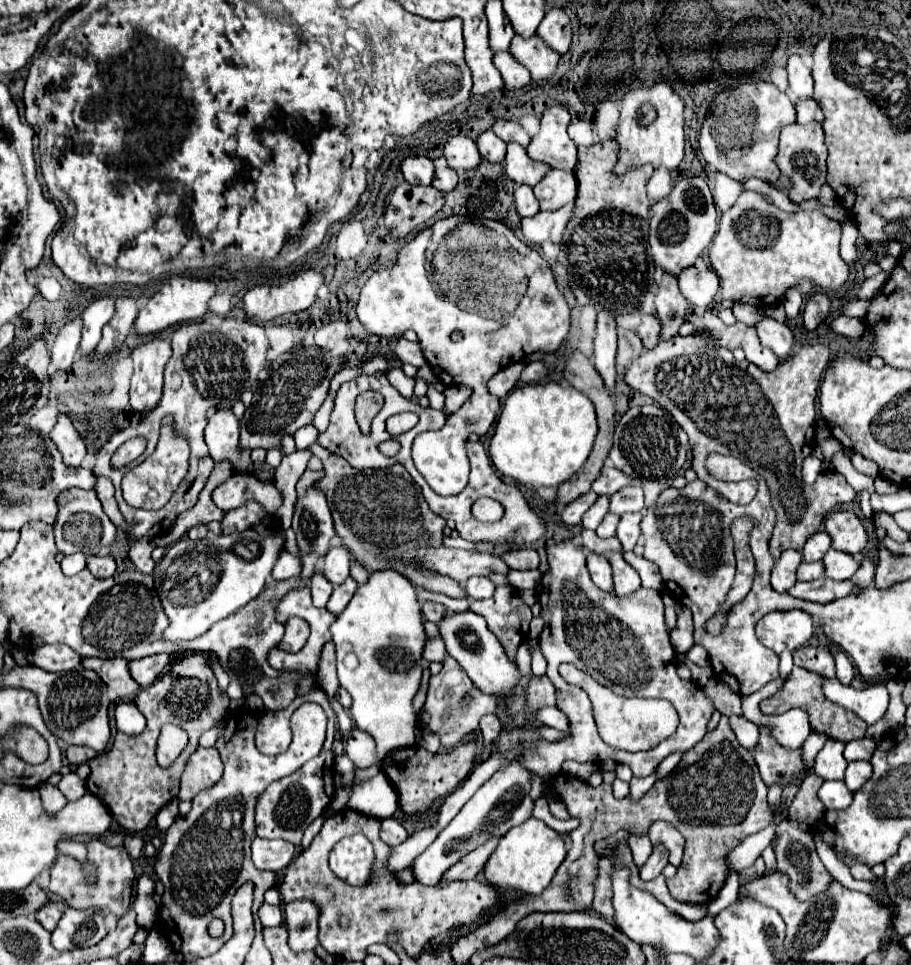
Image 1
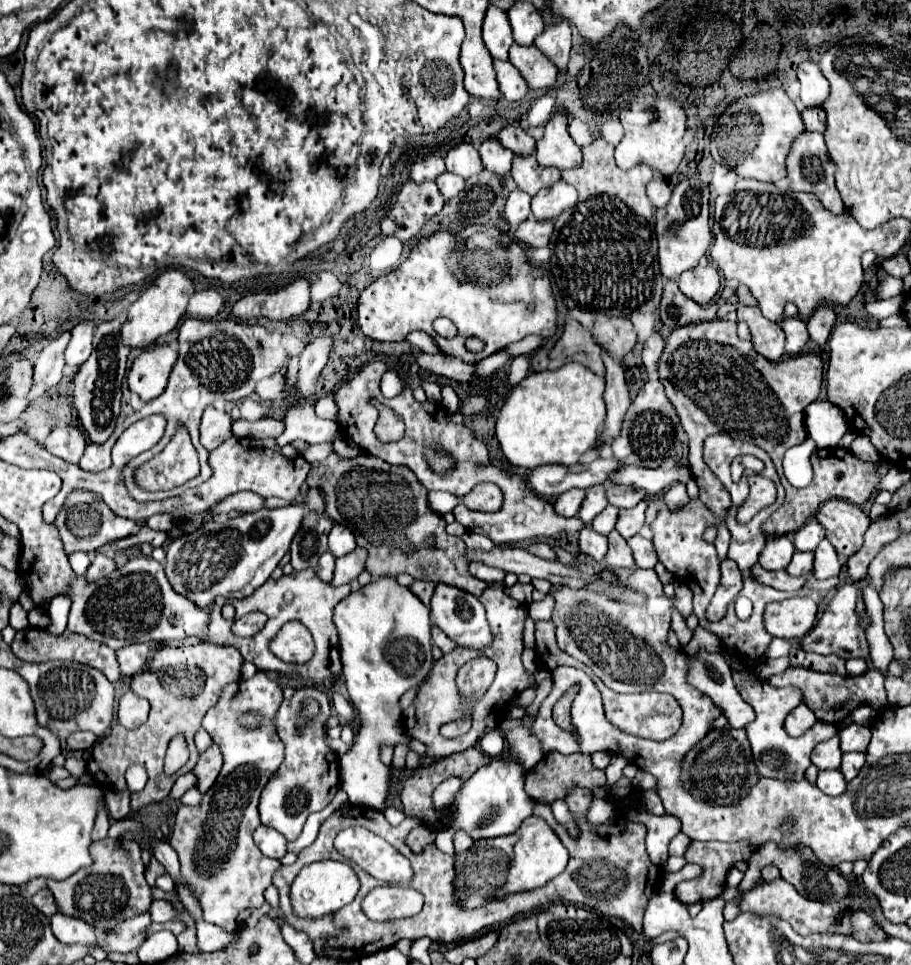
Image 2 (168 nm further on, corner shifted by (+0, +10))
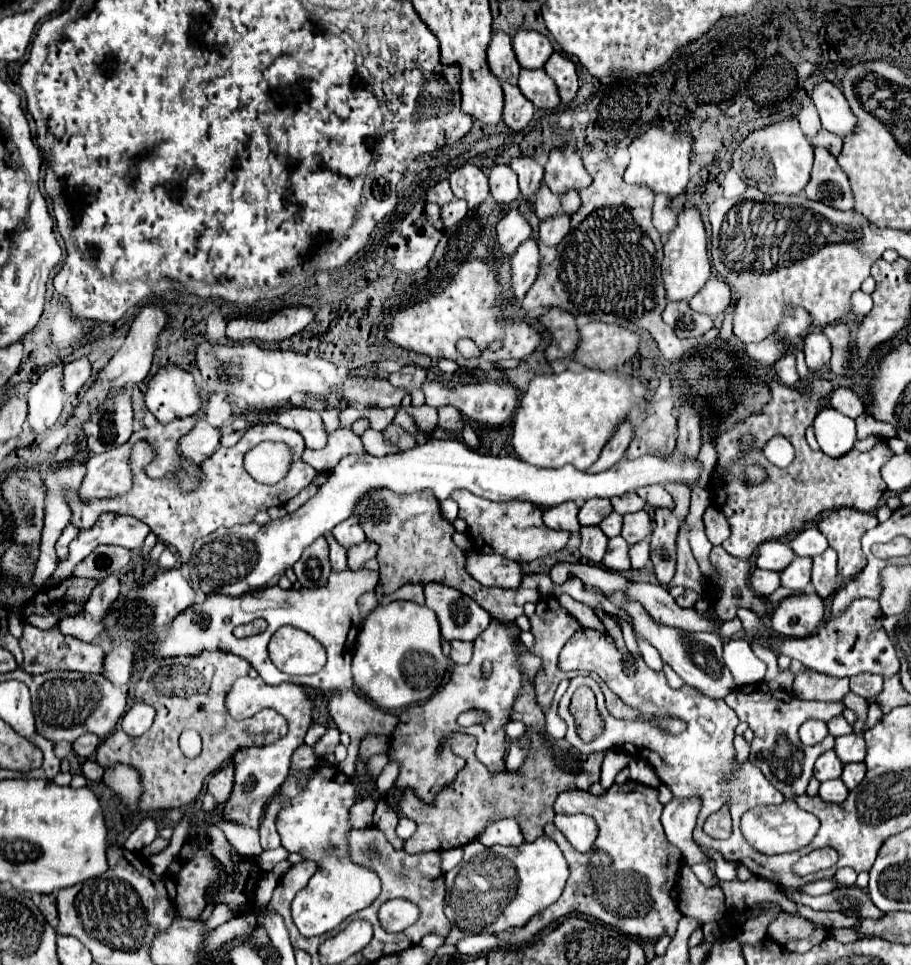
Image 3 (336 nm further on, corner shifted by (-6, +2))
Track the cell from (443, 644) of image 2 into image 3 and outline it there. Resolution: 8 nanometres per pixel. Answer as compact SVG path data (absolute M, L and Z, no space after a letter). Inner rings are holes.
M463 640L451 642L451 660L455 664L469 664L471 656L473 656L473 642L463 642Z

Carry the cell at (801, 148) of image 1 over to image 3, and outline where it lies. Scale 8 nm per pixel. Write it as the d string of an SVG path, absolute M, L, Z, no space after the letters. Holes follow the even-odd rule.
M815 148L815 164L805 194L807 198L819 200L837 210L853 210L853 194L849 180L837 166L837 160L823 148Z

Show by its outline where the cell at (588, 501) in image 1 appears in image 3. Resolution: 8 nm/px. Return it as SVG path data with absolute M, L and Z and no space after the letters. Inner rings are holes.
M563 502L559 506L545 508L543 522L545 522L545 526L549 526L553 530L577 532L581 528L581 524L577 520L577 512L579 512L579 506L575 502Z

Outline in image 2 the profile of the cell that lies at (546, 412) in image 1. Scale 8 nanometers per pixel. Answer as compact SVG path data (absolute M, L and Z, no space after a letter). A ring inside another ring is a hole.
M569 362L569 364L561 366L559 370L531 372L511 390L509 398L505 400L505 404L497 416L495 434L497 434L499 446L505 454L505 458L513 466L521 466L521 468L529 468L529 470L543 466L543 464L561 464L561 466L577 464L579 456L585 450L593 448L593 444L597 440L597 432L603 426L603 420L605 420L603 388L605 388L605 380L577 362Z

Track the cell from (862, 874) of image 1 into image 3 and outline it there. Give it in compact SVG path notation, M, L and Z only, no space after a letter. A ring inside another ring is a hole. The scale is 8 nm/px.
M839 868L837 874L833 876L833 880L835 880L839 886L855 886L857 872L851 870L851 868Z

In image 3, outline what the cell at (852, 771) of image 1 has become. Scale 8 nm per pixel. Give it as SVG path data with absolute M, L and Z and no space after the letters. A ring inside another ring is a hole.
M845 764L843 766L843 774L841 774L841 780L845 782L845 786L849 790L853 790L861 780L865 778L865 764Z

